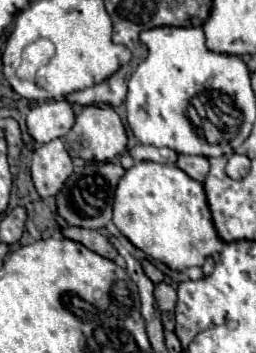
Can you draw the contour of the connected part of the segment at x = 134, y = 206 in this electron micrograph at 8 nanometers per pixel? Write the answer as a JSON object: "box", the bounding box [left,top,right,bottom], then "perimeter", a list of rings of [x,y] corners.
{"box":[114,163,224,271],"perimeter":[[[134,163],[120,179],[114,195],[114,225],[148,257],[176,271],[192,265],[202,267],[206,257],[218,255],[224,247],[212,223],[204,185],[174,165]]]}

